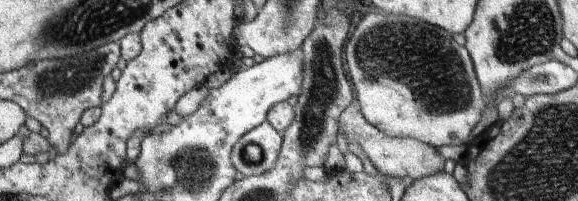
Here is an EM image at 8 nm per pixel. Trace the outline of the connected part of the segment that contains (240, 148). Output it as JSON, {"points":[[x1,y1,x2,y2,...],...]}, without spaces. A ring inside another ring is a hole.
{"points":[[267,120,238,139,233,148,233,163,244,177,269,171,276,162,283,138]]}

